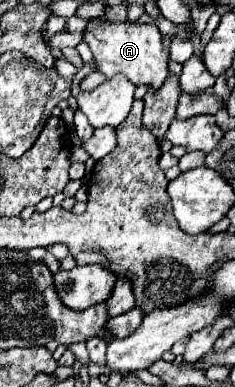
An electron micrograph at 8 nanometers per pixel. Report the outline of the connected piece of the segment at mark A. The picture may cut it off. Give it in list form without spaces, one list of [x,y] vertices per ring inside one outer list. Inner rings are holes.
[[[105,16],[93,18],[87,22],[87,30],[83,40],[89,44],[97,70],[105,74],[105,78],[113,78],[117,72],[129,78],[133,84],[145,84],[159,88],[169,74],[167,68],[167,52],[161,44],[161,32],[155,24],[139,24],[139,22],[109,22]]]

